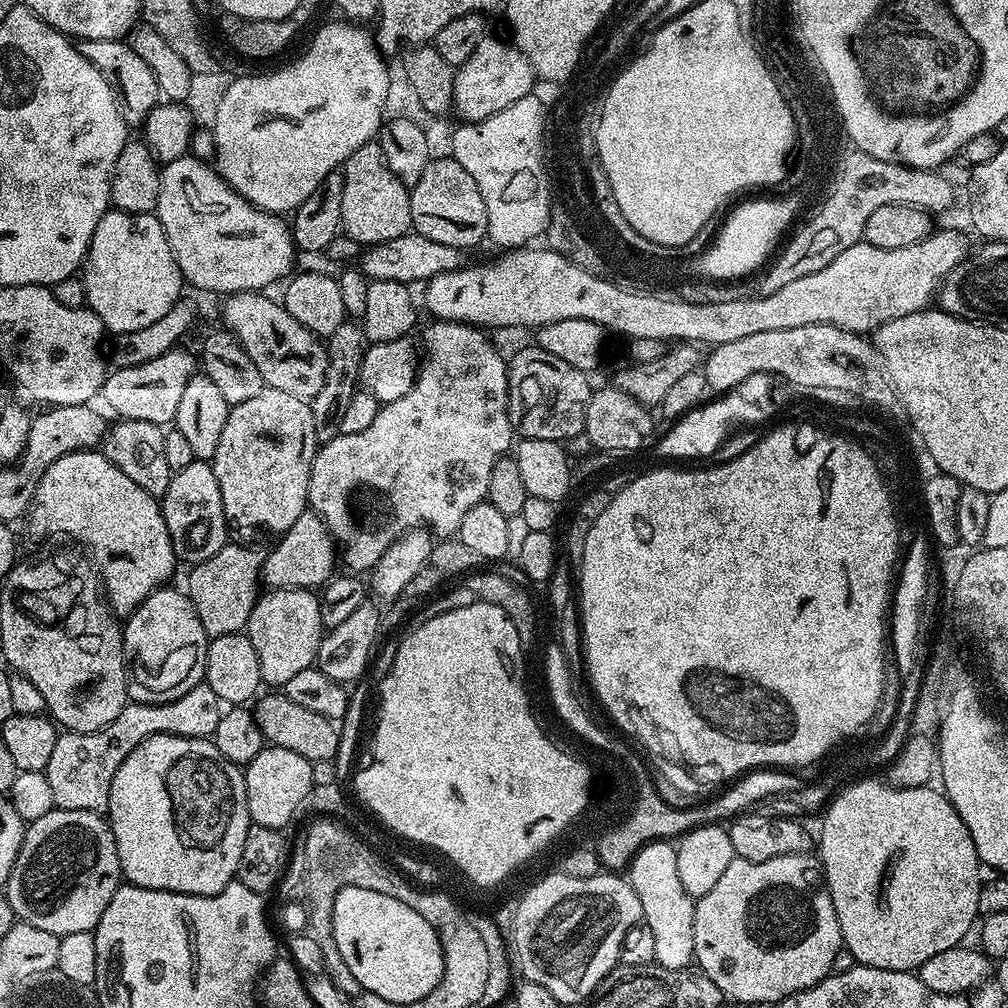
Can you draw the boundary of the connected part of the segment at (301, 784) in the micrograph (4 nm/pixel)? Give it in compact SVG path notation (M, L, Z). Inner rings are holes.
M271 746L262 749L243 769L249 821L281 830L289 827L313 788L312 767L313 761L302 758L302 754Z

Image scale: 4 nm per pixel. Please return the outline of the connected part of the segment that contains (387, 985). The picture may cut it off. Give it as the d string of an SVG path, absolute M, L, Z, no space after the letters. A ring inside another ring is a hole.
M362 886L338 890L332 903L332 933L338 954L342 954L342 962L350 966L350 974L354 974L357 985L365 992L378 994L378 998L386 998L386 1002L418 1002L434 991L442 978L443 950L435 933L435 923L392 892Z

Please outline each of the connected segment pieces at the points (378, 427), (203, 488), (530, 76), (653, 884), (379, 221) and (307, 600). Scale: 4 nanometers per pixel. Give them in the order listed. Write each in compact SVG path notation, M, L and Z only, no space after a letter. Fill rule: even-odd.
M431 322L424 328L424 352L422 348L422 359L418 364L418 371L416 374L416 381L414 386L410 390L410 394L406 394L402 398L398 398L398 402L390 402L389 404L383 405L381 407L378 418L374 418L374 422L370 422L370 426L366 426L366 430L362 430L358 434L346 434L341 436L339 434L333 435L333 440L323 441L322 446L317 447L316 457L312 459L312 469L310 470L310 490L308 491L308 502L311 508L311 511L315 512L319 516L320 521L328 528L328 533L332 536L333 540L336 541L338 545L339 555L342 557L342 564L346 567L345 569L351 570L356 574L364 574L369 570L375 568L378 558L382 558L382 554L386 554L386 550L389 546L394 543L396 540L399 540L405 532L410 532L416 529L419 529L421 526L427 526L437 537L448 538L453 534L459 533L460 523L462 518L466 518L466 510L470 510L474 506L485 503L488 487L490 486L490 478L492 477L492 471L496 469L496 464L498 461L505 459L513 451L514 448L514 429L512 423L510 422L510 414L508 413L508 366L505 360L505 357L500 357L500 352L498 349L492 345L492 340L487 331L481 330L477 325L474 324L461 324L459 322Z
M194 459L190 462L190 466L182 466L182 470L173 472L170 486L162 498L162 507L166 530L170 534L170 542L176 551L177 561L184 563L185 560L185 565L188 566L197 564L218 554L218 550L222 550L222 546L229 543L230 525L222 506L222 490L218 490L218 478L209 461Z
M491 34L485 35L476 41L474 54L455 69L452 102L455 115L460 115L461 121L485 120L498 114L498 110L506 110L506 106L518 102L518 98L533 95L534 73L530 62L515 44L504 40L495 40Z
M653 840L636 851L630 865L630 883L638 902L642 902L642 920L654 933L656 963L666 970L688 968L694 960L694 897L686 894L678 879L678 858L671 843Z
M379 142L358 146L358 150L354 150L354 154L344 160L342 171L344 189L340 227L345 237L348 235L363 246L371 246L402 238L407 232L413 231L410 214L412 193L390 170Z
M274 588L265 591L257 599L246 629L254 650L258 650L263 683L282 686L290 682L294 674L313 667L324 631L320 598L315 591L307 588Z

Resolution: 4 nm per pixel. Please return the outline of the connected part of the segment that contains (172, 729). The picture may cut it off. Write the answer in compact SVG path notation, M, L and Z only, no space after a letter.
M202 682L198 686L194 686L194 690L186 690L186 694L182 694L182 698L174 698L174 702L165 704L129 702L125 704L122 714L118 714L118 718L114 718L114 722L102 726L102 730L97 732L61 731L54 742L50 762L43 770L50 782L50 790L54 793L56 807L62 810L90 810L103 813L107 809L110 798L110 782L114 782L114 774L118 770L118 766L122 766L122 762L126 762L126 754L130 754L130 750L134 750L134 746L138 746L143 740L154 734L211 737L220 721L221 711L222 702L218 698L218 694L214 694L214 690L210 690L207 682Z

